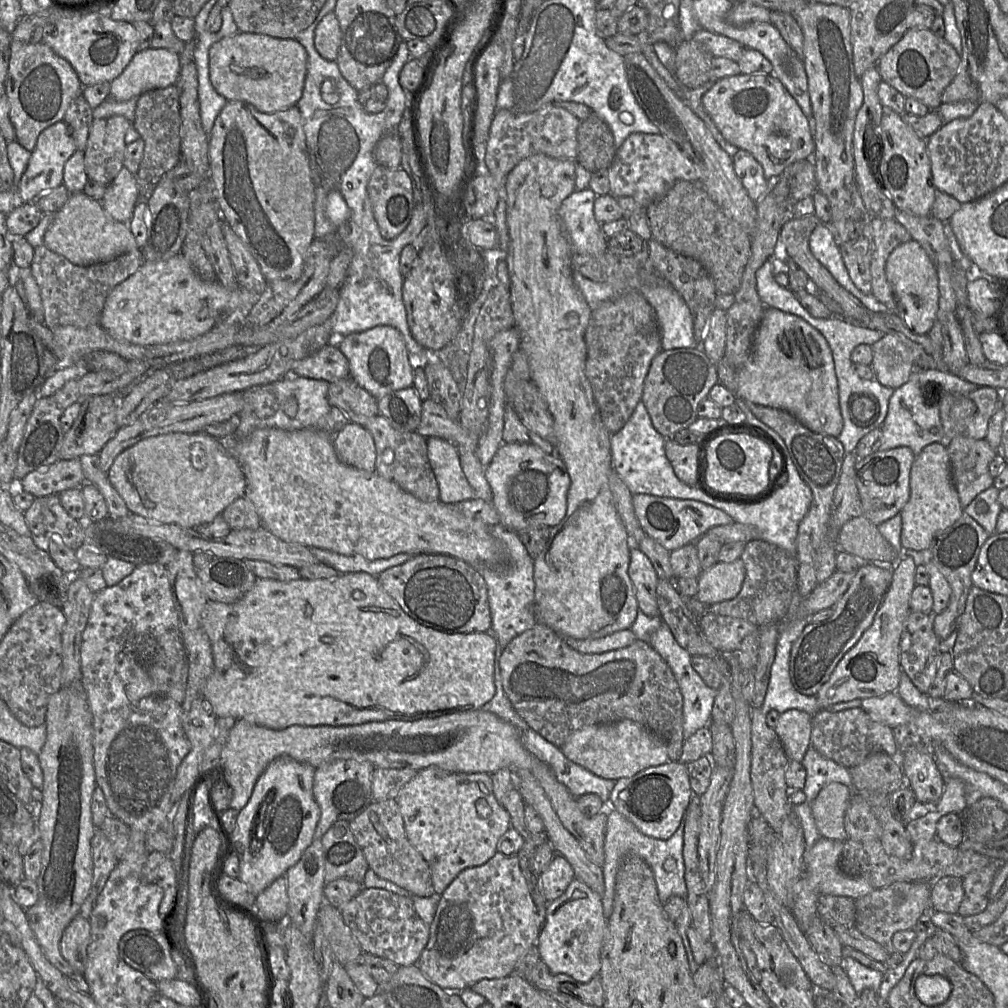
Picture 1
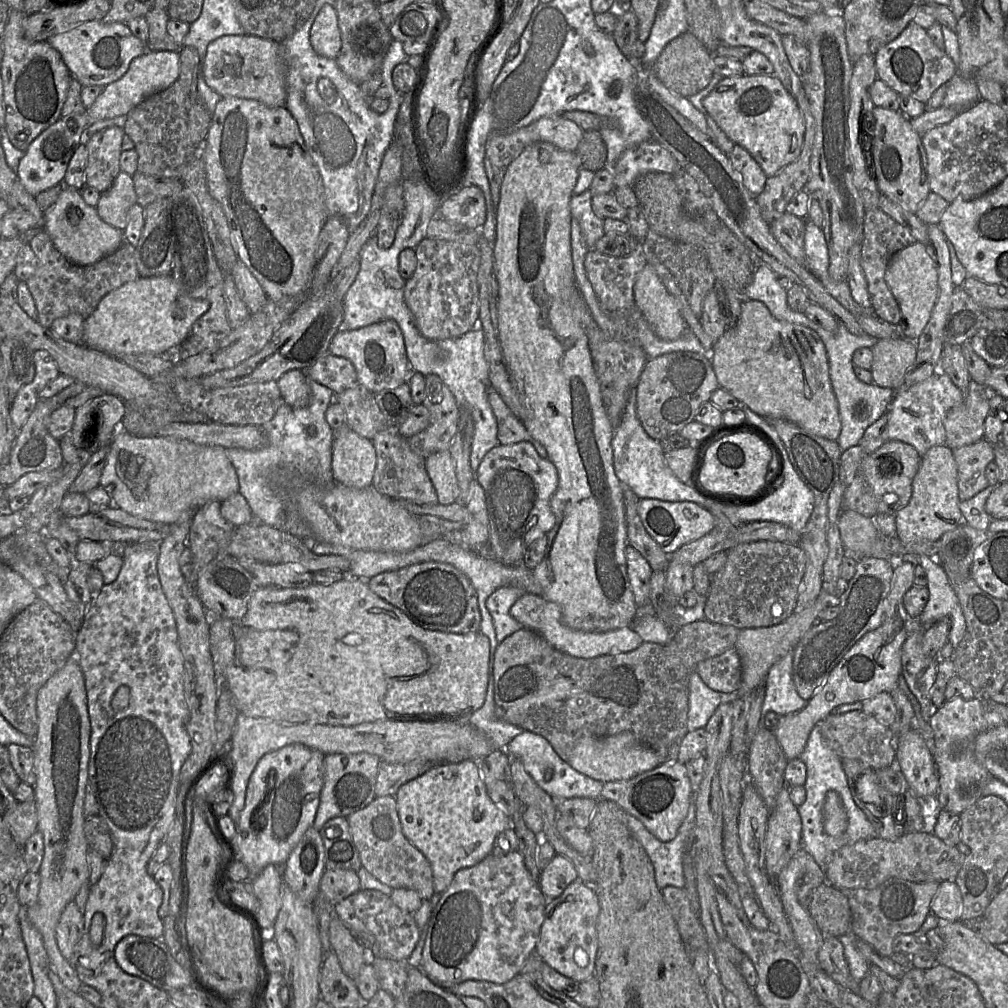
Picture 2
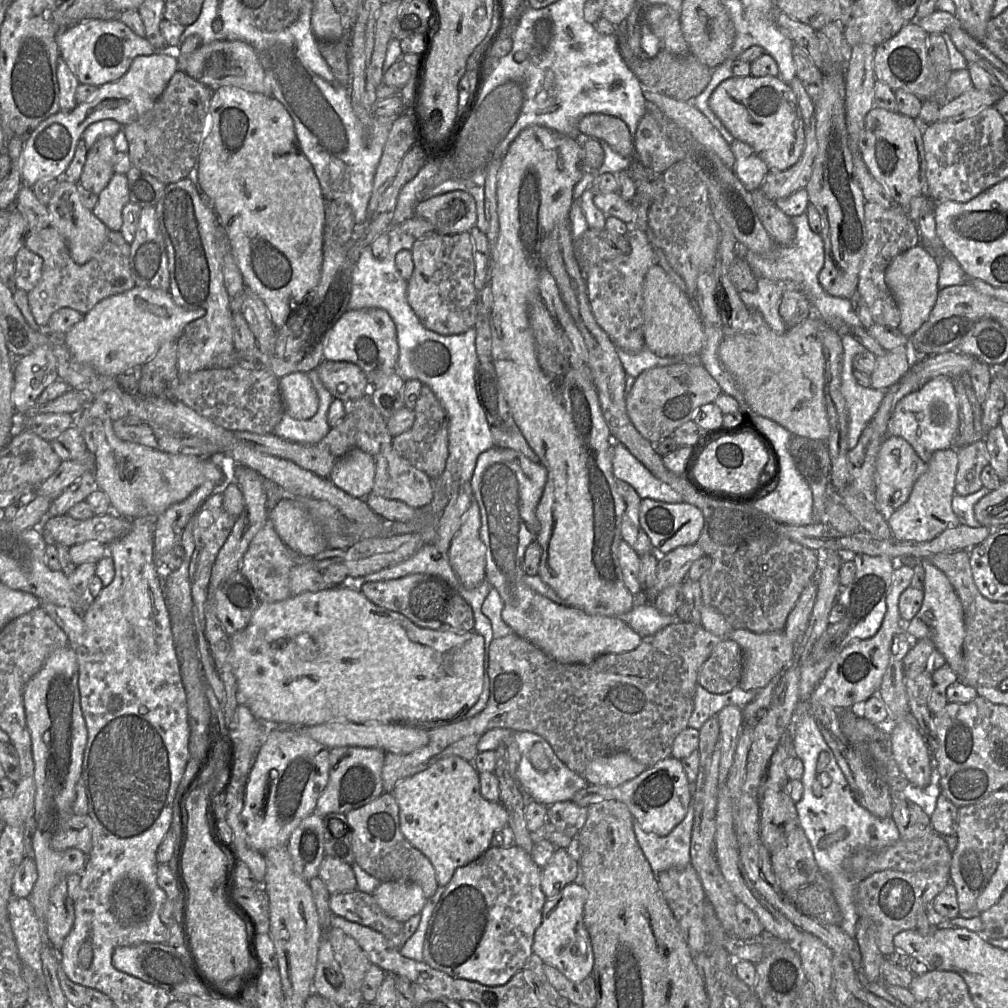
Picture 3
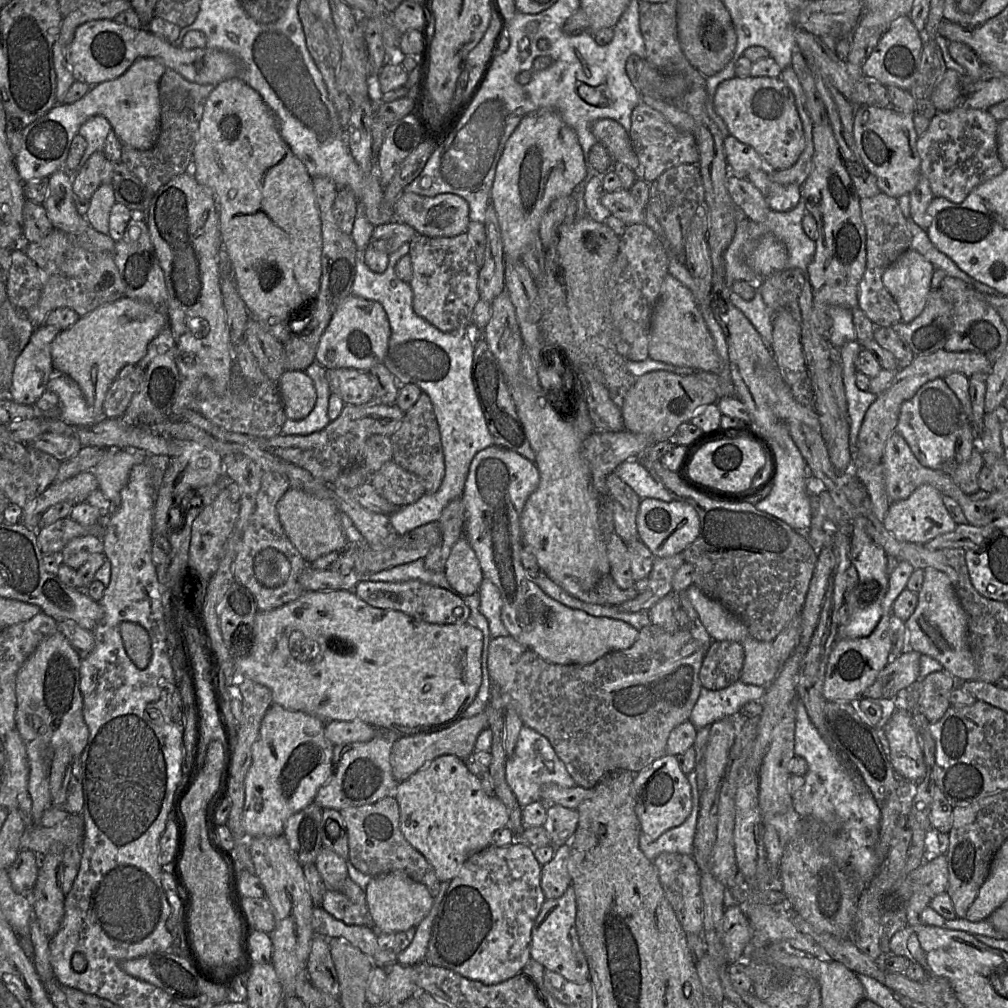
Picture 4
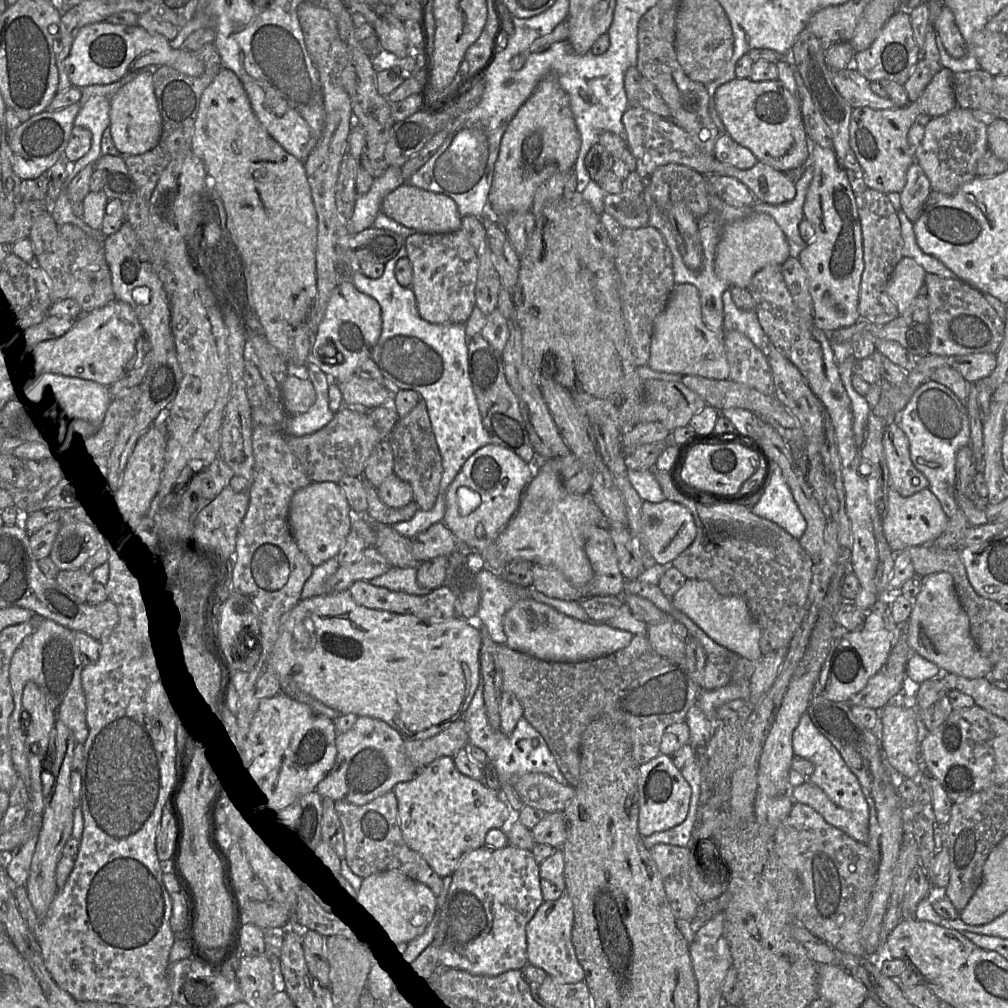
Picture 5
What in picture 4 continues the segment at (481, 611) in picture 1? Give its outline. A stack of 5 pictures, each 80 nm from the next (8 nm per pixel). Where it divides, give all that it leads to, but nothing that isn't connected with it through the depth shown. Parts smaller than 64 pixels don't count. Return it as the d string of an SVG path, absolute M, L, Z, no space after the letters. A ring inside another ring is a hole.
M418 580L406 582L360 581L354 593L370 606L380 609L401 611L421 621L432 624L465 624L471 615L470 608L456 591L433 586Z

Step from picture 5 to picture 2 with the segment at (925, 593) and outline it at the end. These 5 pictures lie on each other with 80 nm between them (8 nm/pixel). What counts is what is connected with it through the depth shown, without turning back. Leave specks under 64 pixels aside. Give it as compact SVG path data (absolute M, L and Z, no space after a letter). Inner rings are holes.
M921 554L918 560L926 573L929 591L928 602L918 619L925 628L929 628L943 618L948 618L951 623L948 642L956 648L966 631L958 597L935 557Z

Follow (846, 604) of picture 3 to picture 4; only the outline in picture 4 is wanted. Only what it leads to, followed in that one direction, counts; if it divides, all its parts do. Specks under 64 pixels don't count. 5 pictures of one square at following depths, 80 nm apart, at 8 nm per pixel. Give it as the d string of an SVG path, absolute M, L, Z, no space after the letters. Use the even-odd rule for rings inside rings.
M855 518L851 525L851 563L858 573L858 583L849 592L845 592L844 601L849 606L850 616L847 624L838 628L838 639L854 639L869 636L876 628L882 616L882 601L889 587L887 554L877 545L864 528L864 520Z

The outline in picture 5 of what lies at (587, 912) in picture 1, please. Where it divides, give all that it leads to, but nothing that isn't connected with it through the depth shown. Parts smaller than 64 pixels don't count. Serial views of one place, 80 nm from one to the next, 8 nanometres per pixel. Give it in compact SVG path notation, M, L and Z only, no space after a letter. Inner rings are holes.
M565 892L555 901L544 901L526 926L528 964L541 968L560 982L569 984L584 981L585 977L571 939L573 922L573 903Z

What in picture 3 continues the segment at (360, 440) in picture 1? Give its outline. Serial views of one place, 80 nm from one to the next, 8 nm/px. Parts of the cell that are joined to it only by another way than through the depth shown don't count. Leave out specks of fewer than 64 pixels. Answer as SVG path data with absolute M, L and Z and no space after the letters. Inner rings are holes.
M355 447L335 463L329 479L349 495L365 498L372 493L375 470L376 457Z

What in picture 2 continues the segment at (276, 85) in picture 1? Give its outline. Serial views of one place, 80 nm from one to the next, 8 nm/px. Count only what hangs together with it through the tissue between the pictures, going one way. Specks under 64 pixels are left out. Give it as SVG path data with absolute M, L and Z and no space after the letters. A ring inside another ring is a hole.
M225 35L209 43L201 63L208 86L223 96L254 99L267 107L286 106L285 66L280 42L259 36Z

